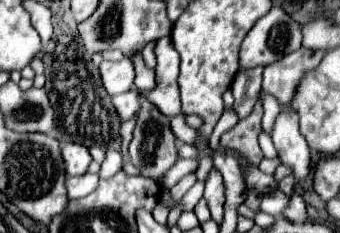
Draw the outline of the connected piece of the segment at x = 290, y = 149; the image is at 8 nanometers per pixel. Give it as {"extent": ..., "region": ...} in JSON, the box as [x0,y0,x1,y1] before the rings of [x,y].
{"extent":[272,107,310,185],"region":[[[286,107],[276,117],[272,141],[278,151],[278,159],[292,169],[296,185],[300,185],[310,173],[310,149],[298,131],[296,113],[292,113],[292,109]]]}

